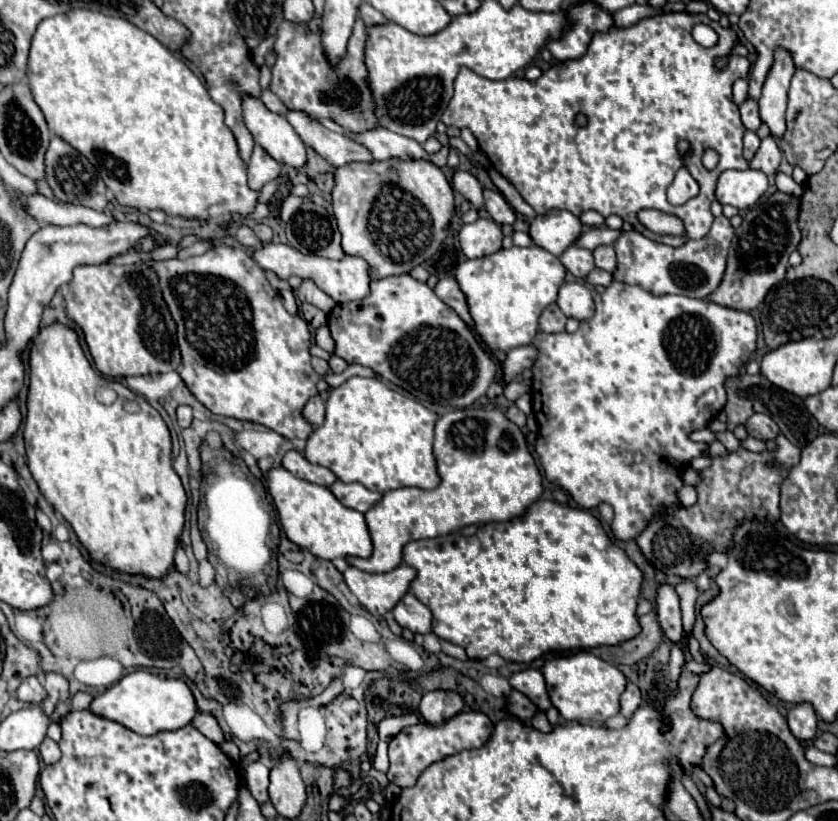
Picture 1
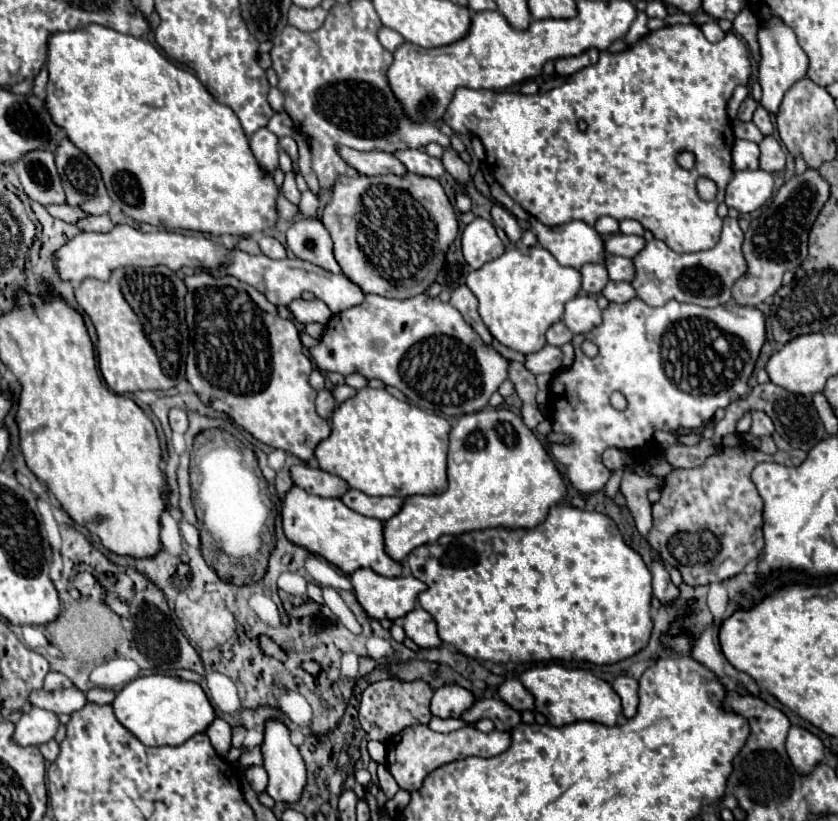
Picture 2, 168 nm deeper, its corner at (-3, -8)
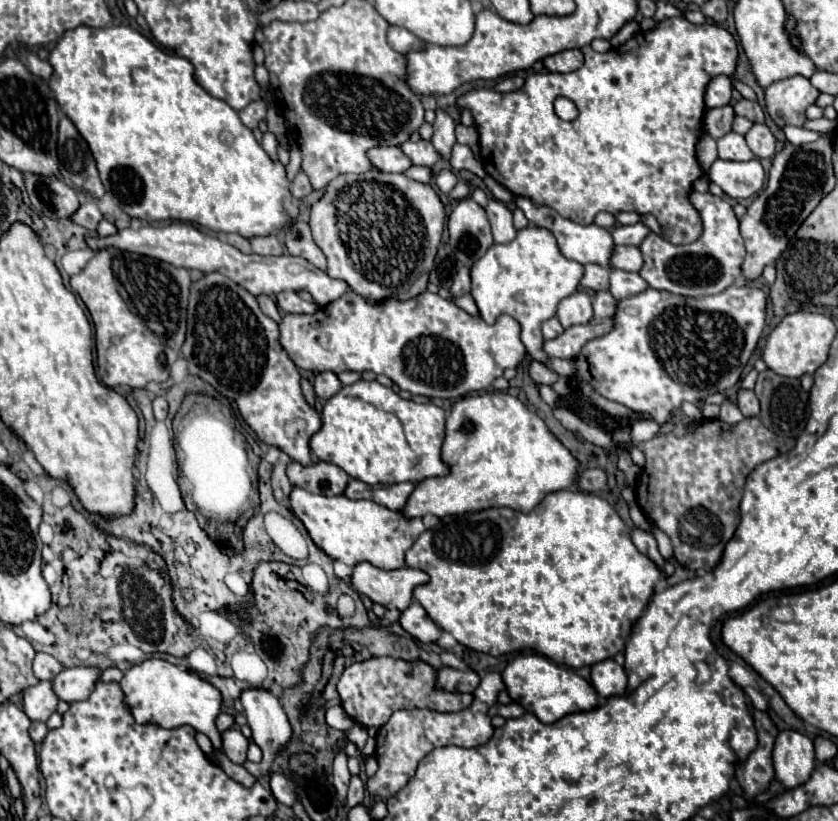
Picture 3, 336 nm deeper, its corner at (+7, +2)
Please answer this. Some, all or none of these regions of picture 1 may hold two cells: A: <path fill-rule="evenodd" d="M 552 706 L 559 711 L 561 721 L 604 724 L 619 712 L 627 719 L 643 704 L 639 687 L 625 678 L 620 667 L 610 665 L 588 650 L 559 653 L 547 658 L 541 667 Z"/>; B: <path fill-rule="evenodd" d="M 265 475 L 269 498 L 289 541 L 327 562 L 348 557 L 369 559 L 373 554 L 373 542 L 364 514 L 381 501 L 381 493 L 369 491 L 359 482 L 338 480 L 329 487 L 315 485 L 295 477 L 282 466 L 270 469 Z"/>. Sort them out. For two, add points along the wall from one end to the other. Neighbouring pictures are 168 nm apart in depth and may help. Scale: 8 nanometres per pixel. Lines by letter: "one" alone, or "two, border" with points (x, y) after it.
A: two, border (628, 680), (618, 700), (618, 709), (620, 711)
B: two, border (329, 487), (346, 506), (364, 513)

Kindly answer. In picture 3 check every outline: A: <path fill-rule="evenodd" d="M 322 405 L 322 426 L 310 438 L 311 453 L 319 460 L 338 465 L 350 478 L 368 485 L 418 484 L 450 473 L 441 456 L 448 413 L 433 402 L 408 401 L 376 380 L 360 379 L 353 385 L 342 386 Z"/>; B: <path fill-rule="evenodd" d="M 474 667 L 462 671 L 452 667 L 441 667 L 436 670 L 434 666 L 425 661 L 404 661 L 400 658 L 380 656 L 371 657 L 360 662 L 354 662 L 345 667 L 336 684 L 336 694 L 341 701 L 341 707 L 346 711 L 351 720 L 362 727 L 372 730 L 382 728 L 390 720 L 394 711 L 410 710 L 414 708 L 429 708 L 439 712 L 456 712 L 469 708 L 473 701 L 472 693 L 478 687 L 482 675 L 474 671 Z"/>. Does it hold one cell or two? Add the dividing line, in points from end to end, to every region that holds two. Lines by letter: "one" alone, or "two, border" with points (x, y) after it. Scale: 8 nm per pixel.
A: one
B: two, border (437, 670), (436, 682), (439, 686), (452, 692), (469, 692), (471, 694)

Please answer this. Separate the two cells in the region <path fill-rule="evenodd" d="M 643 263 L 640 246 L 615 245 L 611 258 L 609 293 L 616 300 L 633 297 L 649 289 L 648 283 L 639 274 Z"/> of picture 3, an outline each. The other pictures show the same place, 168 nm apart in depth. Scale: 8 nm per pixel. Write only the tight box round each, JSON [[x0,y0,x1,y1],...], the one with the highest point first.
[[611,245,644,272],[609,268,649,300]]

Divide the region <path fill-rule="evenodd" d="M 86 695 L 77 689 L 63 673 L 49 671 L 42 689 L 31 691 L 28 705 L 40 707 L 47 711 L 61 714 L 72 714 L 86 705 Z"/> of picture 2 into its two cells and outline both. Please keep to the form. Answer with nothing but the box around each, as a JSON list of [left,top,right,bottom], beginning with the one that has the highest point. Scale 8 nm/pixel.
[[43,670,74,692],[28,687,86,716]]

